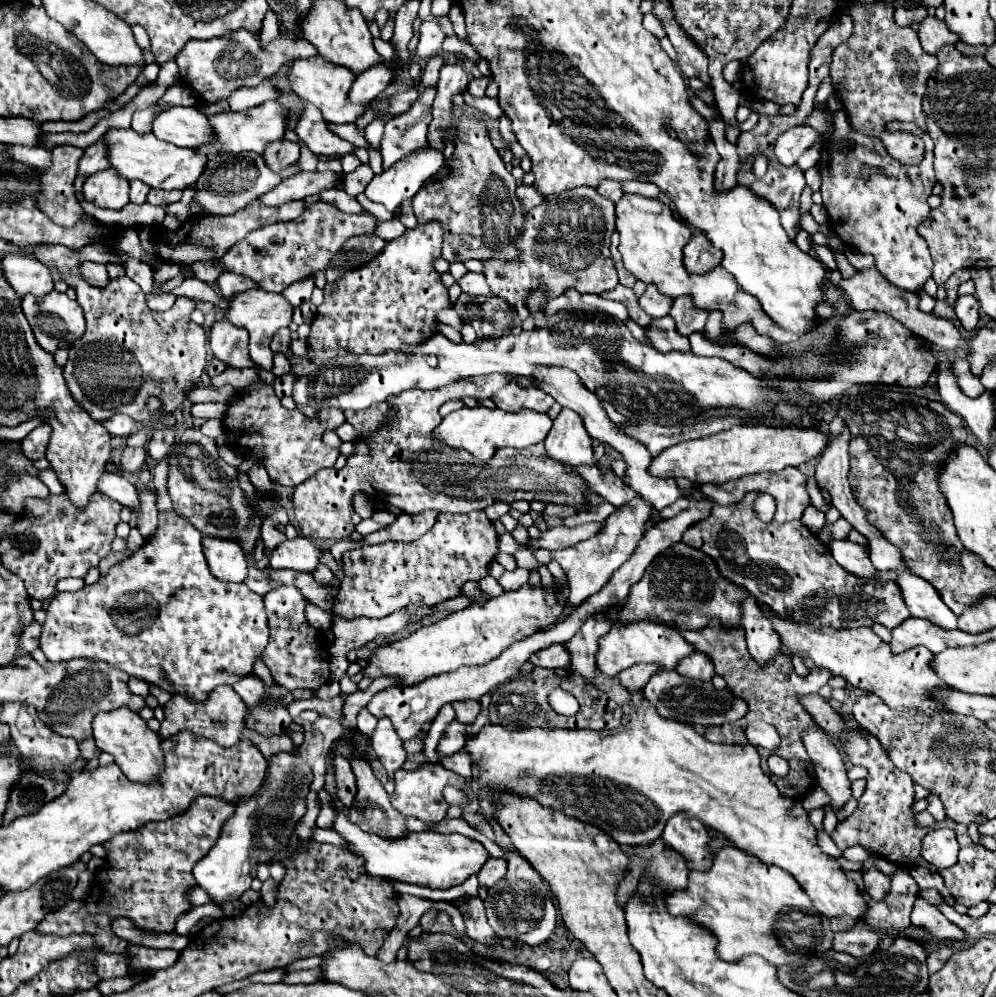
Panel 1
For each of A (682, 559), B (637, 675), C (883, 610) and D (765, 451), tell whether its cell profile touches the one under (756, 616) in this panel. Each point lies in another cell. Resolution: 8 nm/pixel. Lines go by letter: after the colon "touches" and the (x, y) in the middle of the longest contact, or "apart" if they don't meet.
A: touches (740, 608)
B: apart
C: touches (756, 599)
D: apart

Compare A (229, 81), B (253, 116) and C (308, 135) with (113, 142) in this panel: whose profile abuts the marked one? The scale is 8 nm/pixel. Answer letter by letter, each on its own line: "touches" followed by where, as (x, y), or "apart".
A: apart
B: touches (202, 153)
C: apart

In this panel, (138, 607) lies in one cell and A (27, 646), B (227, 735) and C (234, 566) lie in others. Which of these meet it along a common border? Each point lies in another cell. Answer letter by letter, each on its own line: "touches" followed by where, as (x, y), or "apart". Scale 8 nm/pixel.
A: touches (39, 636)
B: touches (206, 698)
C: touches (209, 569)

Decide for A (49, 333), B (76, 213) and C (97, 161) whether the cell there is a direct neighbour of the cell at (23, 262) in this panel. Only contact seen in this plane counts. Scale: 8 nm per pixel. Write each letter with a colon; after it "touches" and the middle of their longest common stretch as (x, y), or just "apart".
A: touches (31, 294)
B: apart
C: apart

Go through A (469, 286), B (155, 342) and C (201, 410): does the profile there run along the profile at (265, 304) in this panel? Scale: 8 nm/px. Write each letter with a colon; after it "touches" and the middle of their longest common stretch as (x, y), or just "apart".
A: apart
B: apart
C: apart

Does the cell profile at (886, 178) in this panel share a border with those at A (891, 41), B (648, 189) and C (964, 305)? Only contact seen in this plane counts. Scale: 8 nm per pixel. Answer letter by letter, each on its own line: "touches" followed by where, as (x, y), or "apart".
A: touches (905, 121)
B: apart
C: apart

